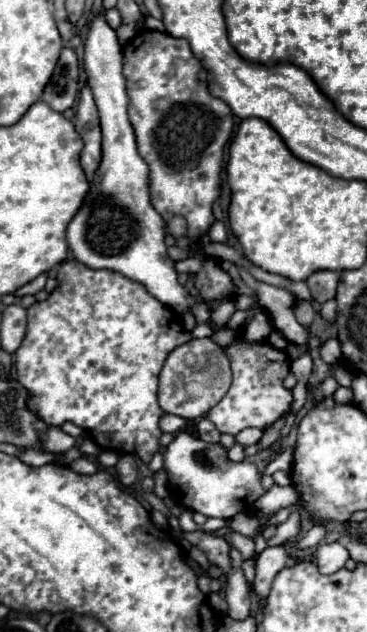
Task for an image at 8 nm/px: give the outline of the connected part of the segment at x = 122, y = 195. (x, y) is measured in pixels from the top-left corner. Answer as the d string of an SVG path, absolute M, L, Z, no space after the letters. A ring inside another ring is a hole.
M103 16L93 18L85 40L83 64L101 116L103 158L91 180L91 188L83 200L83 206L67 226L69 248L81 264L95 270L113 270L135 282L141 282L157 300L183 314L195 304L195 298L177 280L175 260L171 260L167 254L167 230L163 228L165 222L151 206L149 166L137 152L135 132L127 118L129 96L125 92L125 76L121 72L123 52L115 30L107 26Z

